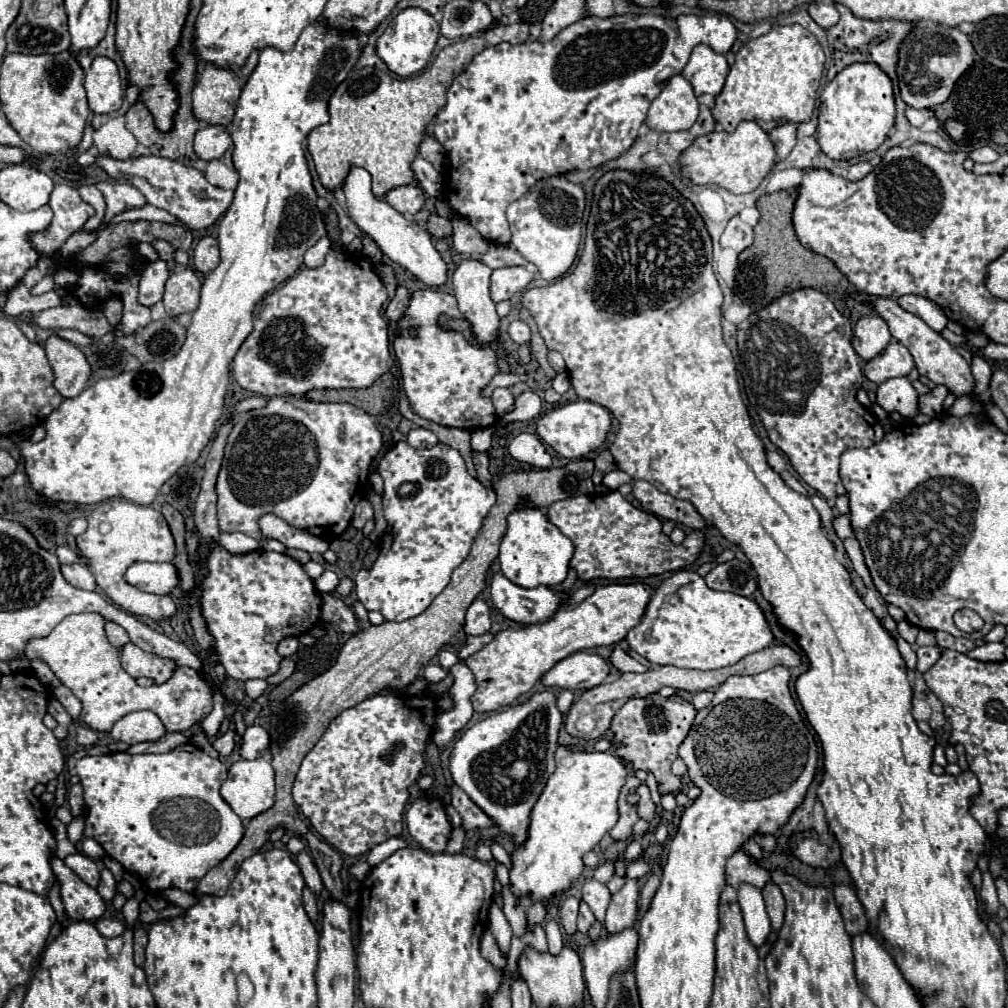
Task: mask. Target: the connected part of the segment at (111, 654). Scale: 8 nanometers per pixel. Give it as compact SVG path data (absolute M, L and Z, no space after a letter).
M71 614L63 618L49 636L33 638L25 646L25 656L29 660L41 658L47 662L55 676L81 700L81 720L91 730L109 732L125 714L135 710L151 710L161 718L167 732L187 732L213 710L209 686L193 668L187 666L179 666L173 678L161 686L137 686L137 682L121 668L119 650L107 640L103 626L105 618L101 614Z

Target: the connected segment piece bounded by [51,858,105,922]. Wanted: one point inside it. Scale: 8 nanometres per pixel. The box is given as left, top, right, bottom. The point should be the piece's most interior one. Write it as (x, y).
(81, 902)

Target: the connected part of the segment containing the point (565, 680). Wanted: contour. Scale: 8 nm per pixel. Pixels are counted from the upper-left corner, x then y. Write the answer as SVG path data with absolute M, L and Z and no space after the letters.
M575 652L555 664L545 676L543 684L547 688L567 688L567 690L589 690L605 682L609 674L609 662L591 652Z

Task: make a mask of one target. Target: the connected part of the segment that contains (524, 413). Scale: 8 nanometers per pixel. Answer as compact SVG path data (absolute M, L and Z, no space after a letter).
M521 392L515 396L513 410L505 412L499 416L497 424L507 424L507 422L523 422L523 420L533 420L541 412L541 398L535 392Z

